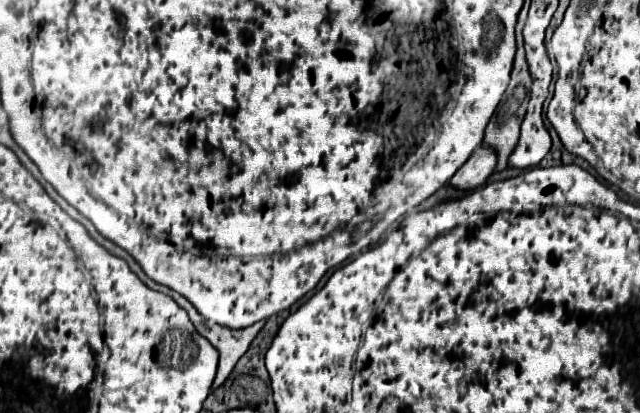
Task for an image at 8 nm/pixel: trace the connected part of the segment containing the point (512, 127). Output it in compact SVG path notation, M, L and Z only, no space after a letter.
M524 19L518 21L516 25L516 43L518 43L518 51L516 51L516 59L514 59L514 69L512 69L512 79L510 79L510 85L506 89L506 95L502 97L502 103L498 105L498 109L494 111L488 127L486 127L486 135L484 135L484 141L482 145L484 147L490 147L496 151L498 155L498 165L496 165L496 171L502 171L508 167L508 157L510 153L514 151L516 143L518 143L518 137L520 137L520 125L522 125L522 119L526 115L526 107L528 107L528 99L530 99L530 73L528 73L528 67L526 67L526 57L524 57L524 43L522 43L522 25L524 25Z

